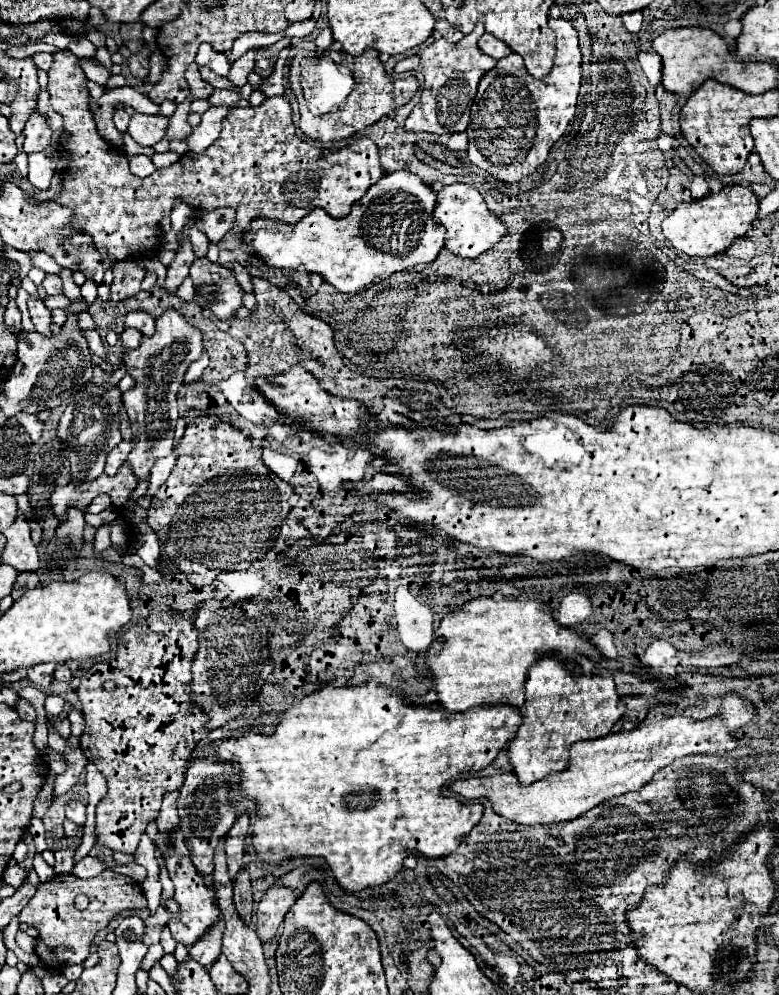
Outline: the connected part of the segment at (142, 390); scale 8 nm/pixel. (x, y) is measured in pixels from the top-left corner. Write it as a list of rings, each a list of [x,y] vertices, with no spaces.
[[[171,307],[155,319],[155,333],[151,337],[143,335],[137,349],[125,349],[123,353],[127,373],[135,379],[135,385],[123,393],[123,405],[133,431],[133,449],[125,463],[131,465],[131,471],[139,481],[149,479],[155,461],[173,451],[173,431],[179,419],[177,391],[183,385],[187,367],[201,357],[201,351],[201,331],[191,321],[187,321],[185,315]]]

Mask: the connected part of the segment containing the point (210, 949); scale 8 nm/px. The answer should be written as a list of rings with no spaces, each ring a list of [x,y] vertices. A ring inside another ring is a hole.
[[[219,915],[219,919],[211,925],[211,929],[207,933],[203,933],[203,937],[199,941],[195,941],[195,945],[189,949],[189,955],[193,959],[197,959],[201,965],[209,967],[221,955],[223,929],[225,929],[225,919],[223,919],[223,915]]]

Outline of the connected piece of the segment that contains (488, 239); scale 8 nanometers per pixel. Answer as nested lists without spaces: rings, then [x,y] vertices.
[[[465,183],[445,185],[437,193],[433,217],[435,217],[435,223],[439,223],[447,229],[445,247],[459,257],[475,259],[479,253],[491,249],[497,241],[501,241],[501,237],[507,233],[507,227],[487,209],[481,193],[477,189],[473,189],[471,185],[465,185]]]

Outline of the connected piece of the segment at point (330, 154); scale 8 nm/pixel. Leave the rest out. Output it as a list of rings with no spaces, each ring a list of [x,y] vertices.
[[[57,51],[53,67],[49,69],[49,103],[63,115],[67,145],[65,151],[71,153],[71,161],[63,171],[63,191],[55,197],[57,203],[71,207],[75,211],[73,225],[81,233],[89,233],[97,249],[109,253],[113,259],[150,256],[152,250],[159,247],[157,241],[157,223],[171,213],[173,199],[187,201],[189,205],[211,211],[215,207],[233,207],[237,211],[237,227],[247,229],[255,217],[269,217],[277,221],[295,223],[305,217],[311,209],[321,207],[331,217],[345,217],[351,211],[351,205],[365,195],[365,191],[383,177],[379,163],[377,145],[371,139],[357,139],[353,145],[341,149],[321,149],[313,147],[307,141],[297,137],[292,121],[292,108],[284,96],[269,97],[257,107],[233,107],[223,119],[221,137],[205,153],[185,153],[175,165],[167,169],[157,169],[153,175],[141,179],[131,175],[127,159],[117,153],[115,147],[109,147],[105,139],[99,137],[95,121],[89,113],[89,91],[85,85],[85,73],[77,65],[77,57],[71,51]]]

